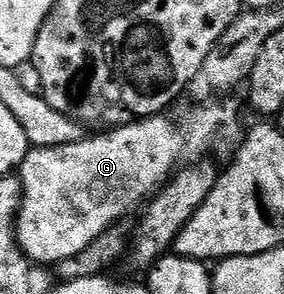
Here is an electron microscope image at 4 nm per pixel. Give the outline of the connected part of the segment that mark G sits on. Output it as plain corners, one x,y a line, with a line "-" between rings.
160,114
140,121
129,121
106,130
109,131
106,135
97,135
94,139
86,137
71,145
30,149
19,168
21,207
17,210
16,229
17,243
22,253
42,265
67,261
67,257
81,253
91,241
116,224
121,214
136,203
144,204
147,196
156,192
182,162
181,150
185,147
185,139
180,129
165,118
164,114

